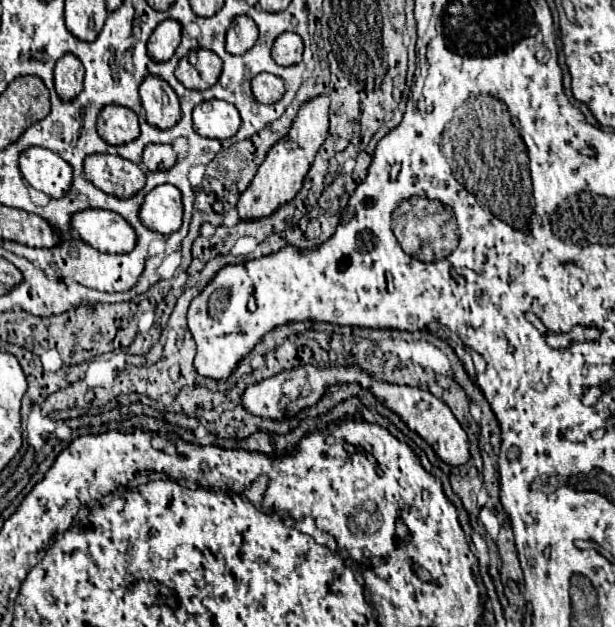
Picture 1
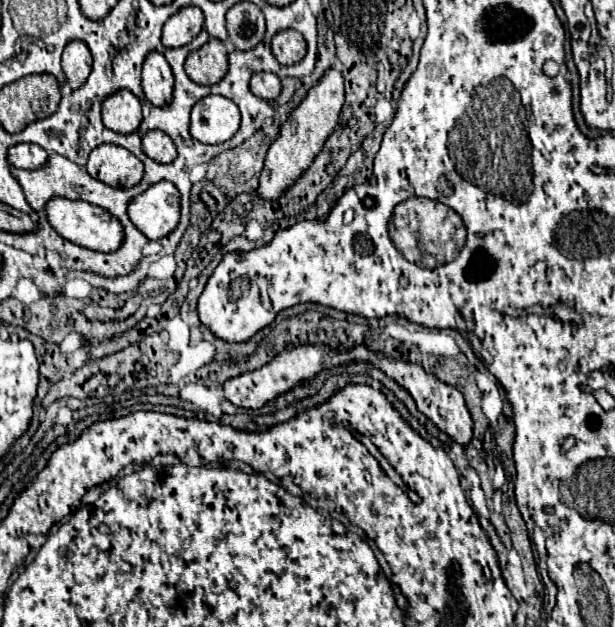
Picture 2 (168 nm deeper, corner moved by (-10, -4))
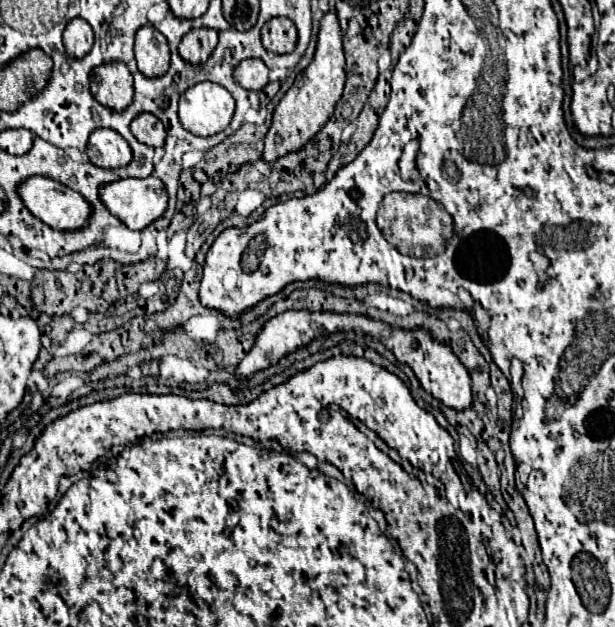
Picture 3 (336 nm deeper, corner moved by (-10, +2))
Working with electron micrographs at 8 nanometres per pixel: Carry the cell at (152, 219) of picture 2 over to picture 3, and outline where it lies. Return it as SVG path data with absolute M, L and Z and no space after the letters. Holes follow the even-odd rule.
M152 174L148 178L126 178L126 180L106 184L100 188L100 200L130 230L138 230L138 232L144 230L146 226L150 226L154 220L162 218L166 212L166 206L168 206L168 194L166 194L164 182Z

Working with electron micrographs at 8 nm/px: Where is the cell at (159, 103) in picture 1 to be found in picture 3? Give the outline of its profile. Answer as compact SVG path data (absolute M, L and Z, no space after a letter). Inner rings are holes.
M148 24L138 30L134 52L136 52L138 70L146 78L160 78L168 72L170 48L166 38L154 26Z

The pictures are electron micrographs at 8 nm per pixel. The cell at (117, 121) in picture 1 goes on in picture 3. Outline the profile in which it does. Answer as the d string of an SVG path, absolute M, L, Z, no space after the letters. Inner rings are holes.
M122 62L98 66L90 78L90 90L102 106L116 112L126 110L134 100L132 74Z

